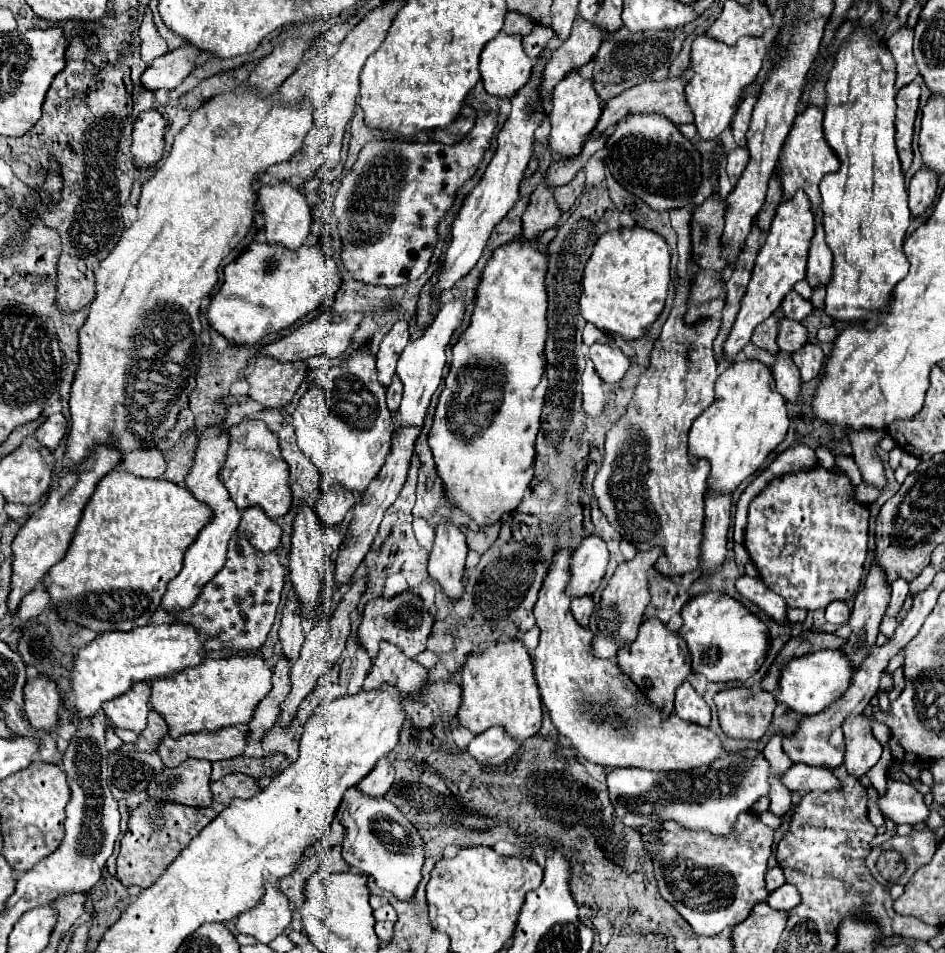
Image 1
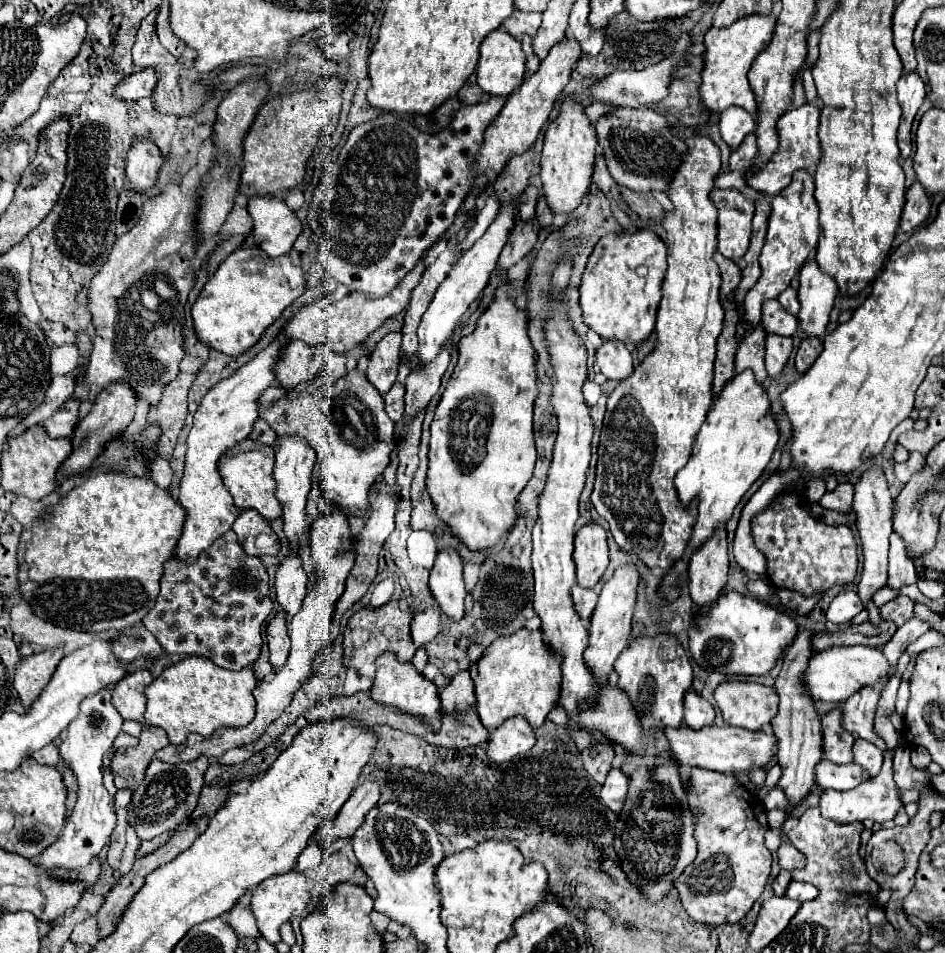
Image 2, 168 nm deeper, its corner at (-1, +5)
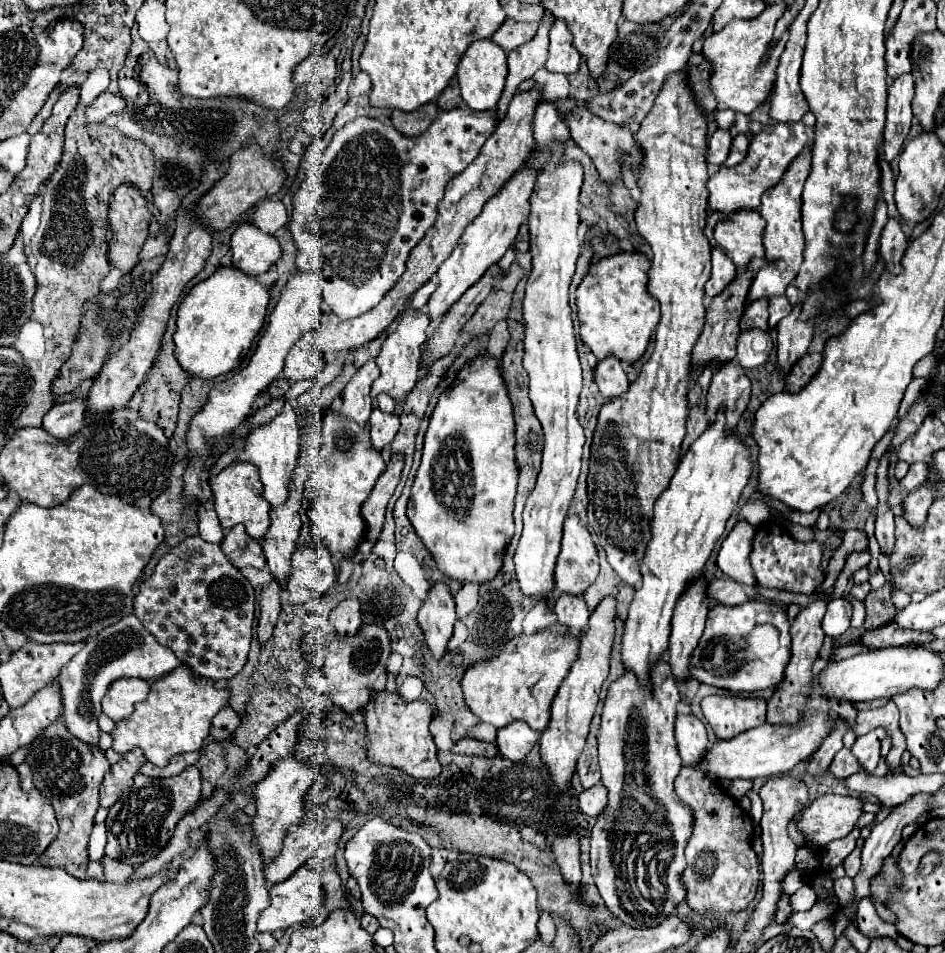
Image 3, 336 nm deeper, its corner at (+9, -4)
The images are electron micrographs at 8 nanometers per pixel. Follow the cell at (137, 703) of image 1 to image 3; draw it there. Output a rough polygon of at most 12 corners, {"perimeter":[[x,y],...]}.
{"perimeter":[[117,678],[103,712],[119,722],[149,694],[141,678]]}

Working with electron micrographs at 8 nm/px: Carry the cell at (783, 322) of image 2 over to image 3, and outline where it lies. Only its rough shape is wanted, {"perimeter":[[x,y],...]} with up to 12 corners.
{"perimeter":[[753,300],[745,306],[741,330],[749,326],[769,330],[767,302]]}

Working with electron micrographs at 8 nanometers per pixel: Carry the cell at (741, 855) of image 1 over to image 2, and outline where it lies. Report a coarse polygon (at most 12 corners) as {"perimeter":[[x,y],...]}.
{"perimeter":[[689,771],[691,919],[741,921],[771,873],[767,817],[733,775]]}

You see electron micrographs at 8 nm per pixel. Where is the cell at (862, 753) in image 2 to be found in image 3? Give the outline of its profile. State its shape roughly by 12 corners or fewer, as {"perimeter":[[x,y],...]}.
{"perimeter":[[885,728],[859,736],[851,748],[855,758],[873,772],[879,762]]}

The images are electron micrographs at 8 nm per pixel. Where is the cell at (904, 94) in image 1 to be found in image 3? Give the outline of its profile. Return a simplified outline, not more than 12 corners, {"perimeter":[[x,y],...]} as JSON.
{"perimeter":[[911,74],[889,86],[883,132],[887,162],[901,152],[909,134],[913,86]]}

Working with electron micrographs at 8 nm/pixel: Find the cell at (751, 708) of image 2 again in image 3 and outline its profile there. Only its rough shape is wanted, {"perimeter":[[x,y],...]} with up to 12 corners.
{"perimeter":[[705,696],[701,710],[727,740],[765,722],[763,698]]}

